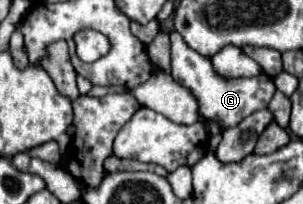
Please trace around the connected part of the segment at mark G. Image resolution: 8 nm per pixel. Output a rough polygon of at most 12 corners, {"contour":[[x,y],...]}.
{"contour":[[171,33],[171,77],[221,129],[265,109],[265,73],[221,77]]}

